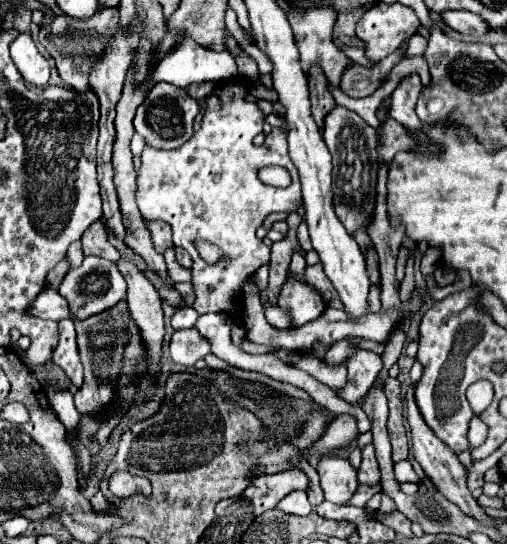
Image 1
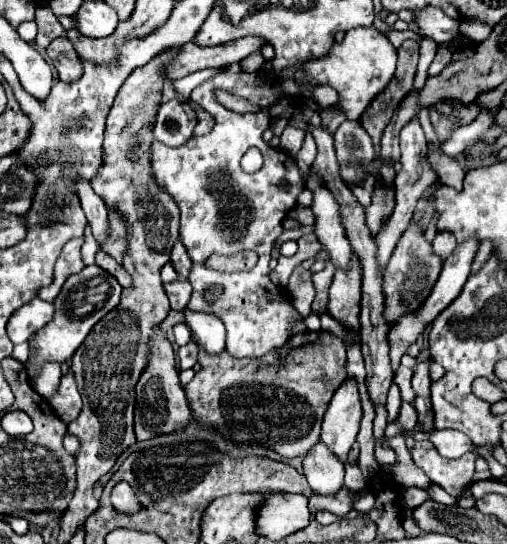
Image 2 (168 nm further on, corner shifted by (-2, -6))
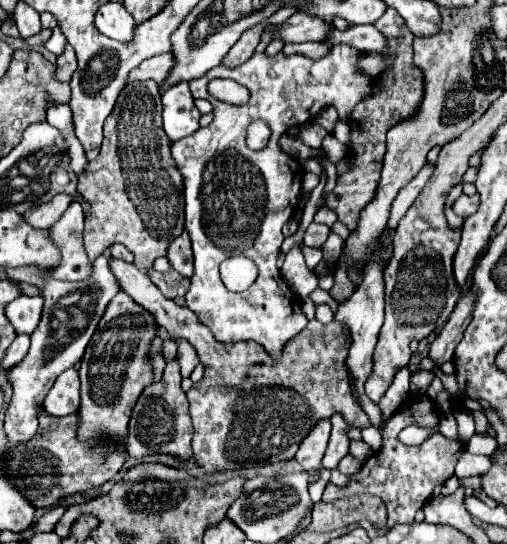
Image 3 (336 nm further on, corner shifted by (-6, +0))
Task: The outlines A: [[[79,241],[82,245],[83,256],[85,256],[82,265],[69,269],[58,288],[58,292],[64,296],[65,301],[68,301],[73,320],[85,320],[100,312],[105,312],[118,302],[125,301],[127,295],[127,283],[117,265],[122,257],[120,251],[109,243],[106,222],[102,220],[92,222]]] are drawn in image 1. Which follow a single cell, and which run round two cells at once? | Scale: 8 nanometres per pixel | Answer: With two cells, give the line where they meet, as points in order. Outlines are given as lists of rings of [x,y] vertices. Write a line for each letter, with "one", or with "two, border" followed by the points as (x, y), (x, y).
A: two, border (85, 256), (91, 254), (103, 256), (116, 263)

